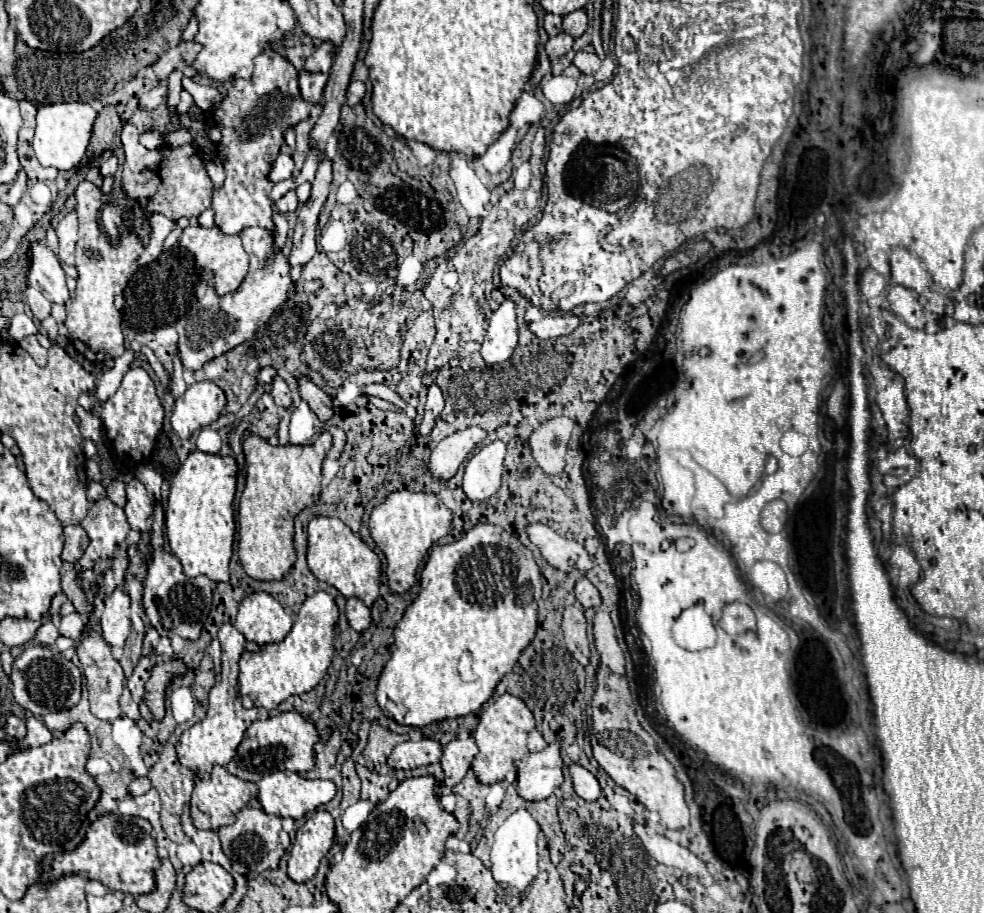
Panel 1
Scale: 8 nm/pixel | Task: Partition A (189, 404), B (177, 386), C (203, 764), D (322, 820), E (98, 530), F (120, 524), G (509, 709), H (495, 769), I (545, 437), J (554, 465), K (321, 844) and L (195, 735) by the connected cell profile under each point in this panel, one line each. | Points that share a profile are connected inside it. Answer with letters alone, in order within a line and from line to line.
A
B
C L
D K
E F
G H
I J

